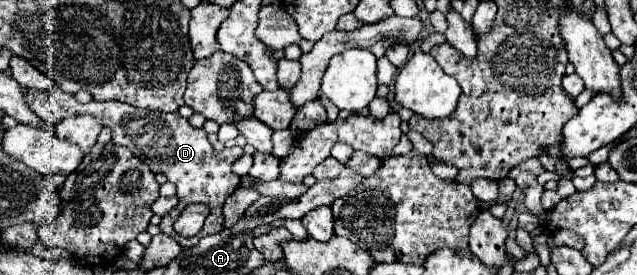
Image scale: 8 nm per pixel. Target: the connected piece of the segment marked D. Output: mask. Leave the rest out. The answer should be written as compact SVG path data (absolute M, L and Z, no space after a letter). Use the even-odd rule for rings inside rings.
M55 88L55 92L51 92L47 96L45 104L43 104L43 92L39 92L39 90L31 92L29 104L41 120L45 120L53 126L57 126L65 118L79 116L79 114L91 114L91 116L103 118L103 126L111 128L111 136L113 136L115 144L129 148L133 154L137 154L137 158L141 158L145 164L149 164L157 174L159 172L165 174L167 180L177 186L179 204L163 216L163 222L159 224L159 228L161 228L161 232L169 234L171 238L177 238L177 242L183 248L195 246L201 238L205 238L209 234L217 234L217 232L223 230L221 208L223 208L225 200L235 192L237 182L239 182L239 176L231 172L231 164L243 154L243 148L233 146L233 148L225 148L221 152L213 150L213 146L207 140L207 132L203 128L199 128L199 130L193 128L187 122L187 118L183 118L179 112L173 112L173 114L143 112L141 116L135 116L135 108L131 112L131 106L127 106L127 104L121 104L121 102L81 104L81 102L75 100L73 94L65 94L59 88ZM189 204L207 204L211 208L211 220L203 224L199 234L195 234L191 238L185 238L185 236L175 232L173 224Z

